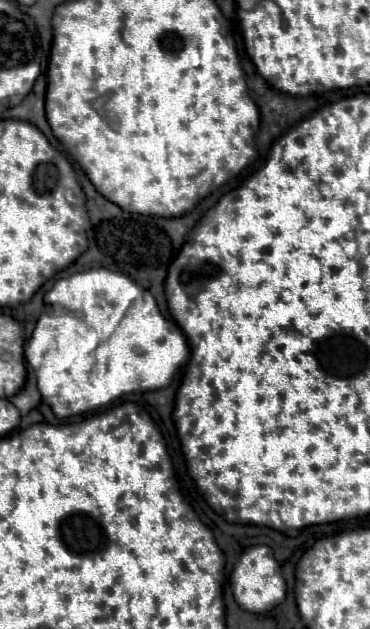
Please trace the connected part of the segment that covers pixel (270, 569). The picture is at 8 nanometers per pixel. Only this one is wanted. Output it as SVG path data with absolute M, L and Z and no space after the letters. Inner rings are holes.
M255 545L249 547L241 559L237 561L233 573L231 573L231 589L237 605L251 613L265 613L279 605L285 599L285 579L281 575L281 567L275 561L271 549L267 545Z

